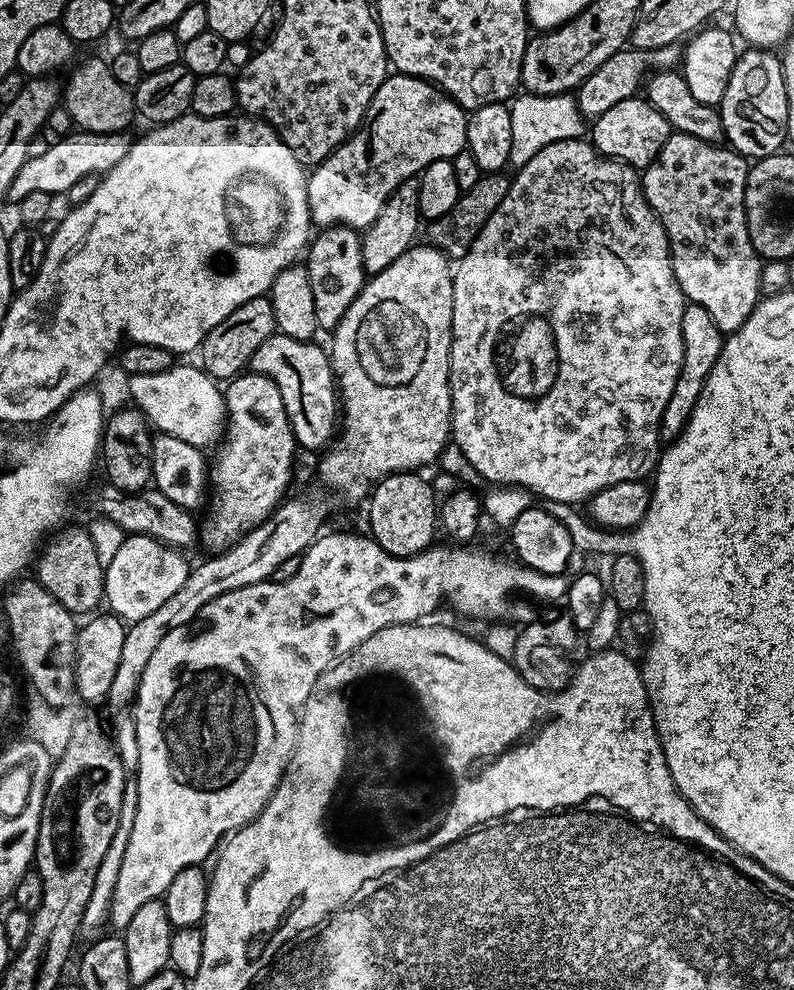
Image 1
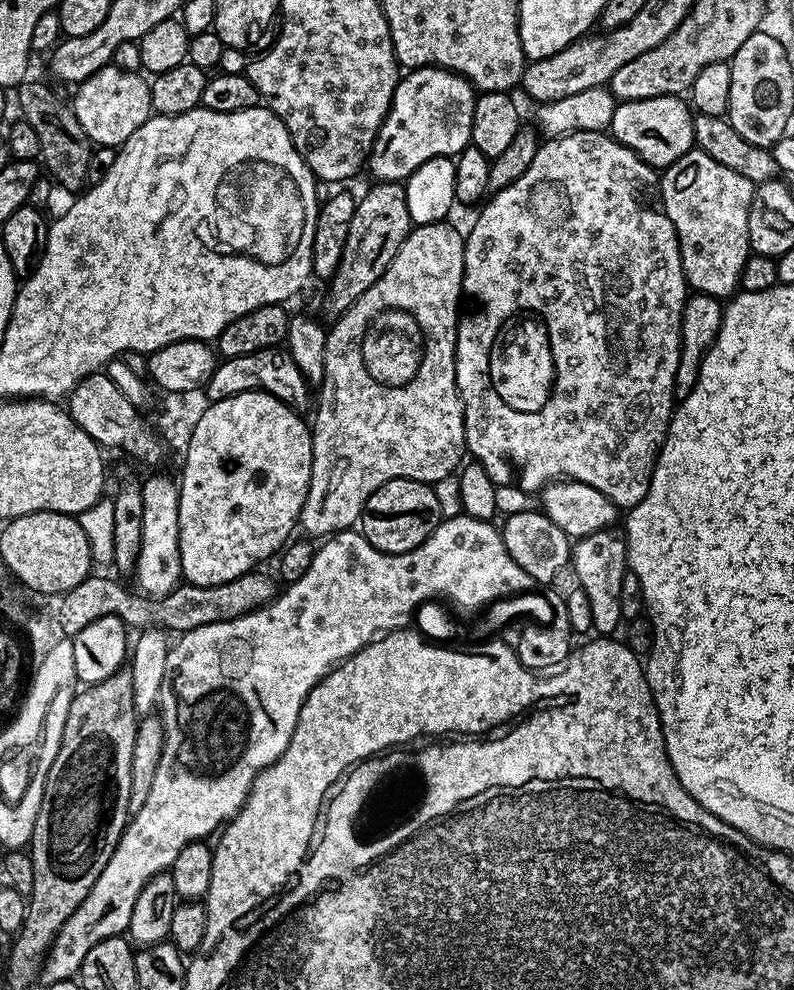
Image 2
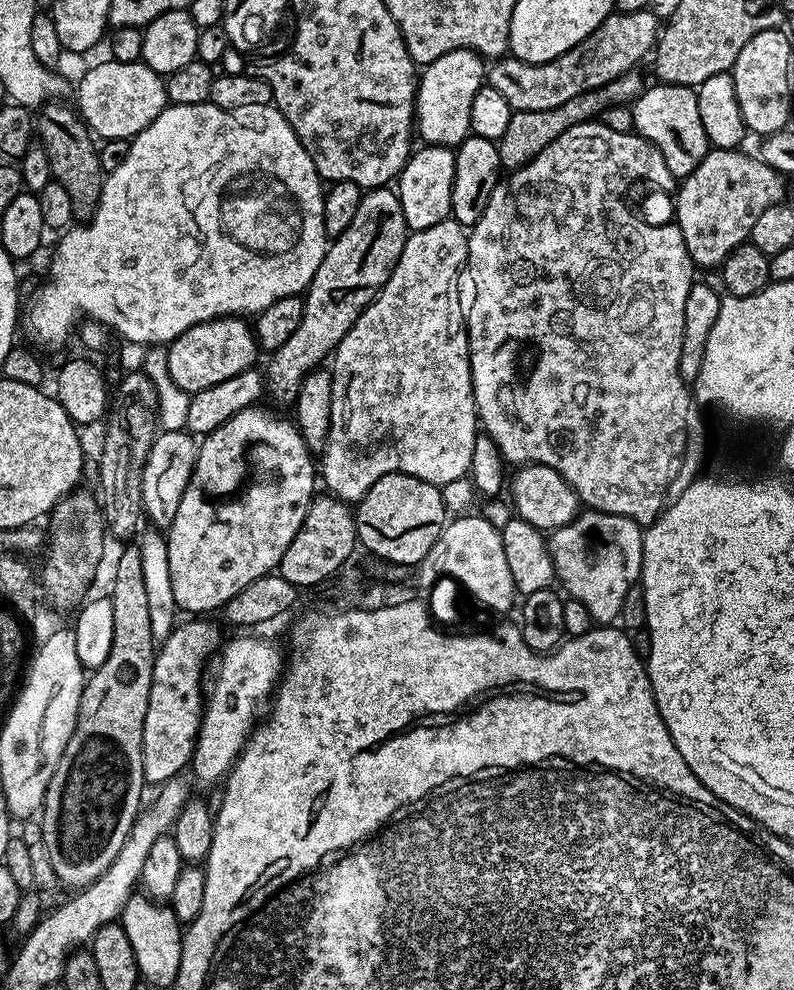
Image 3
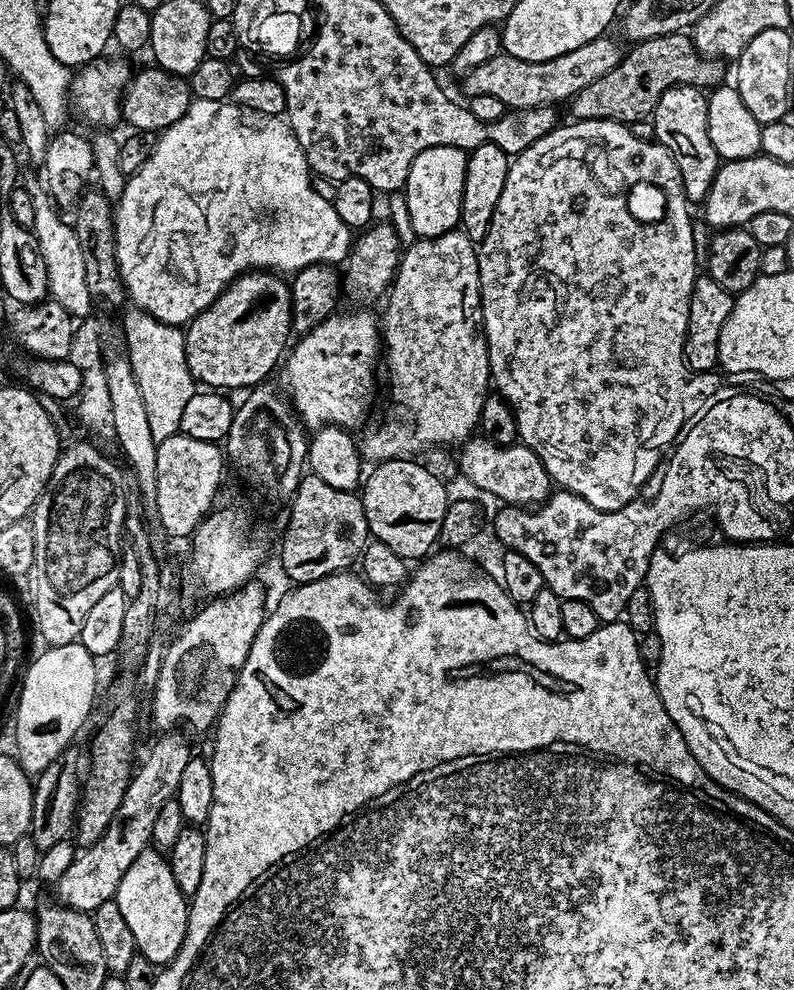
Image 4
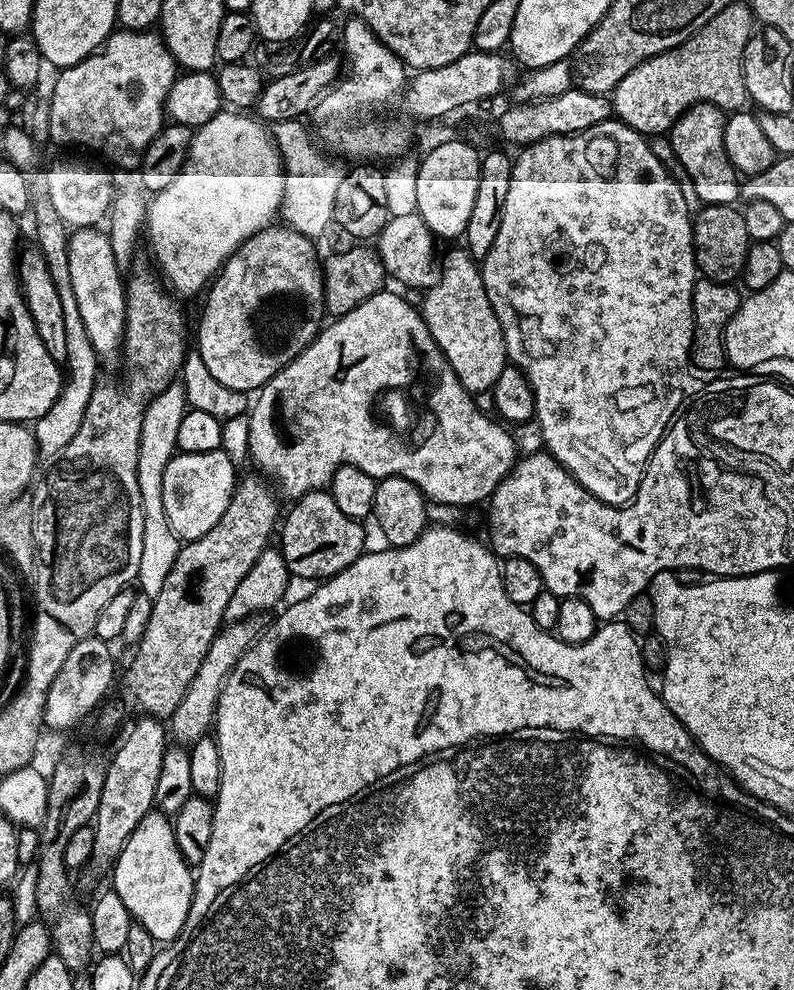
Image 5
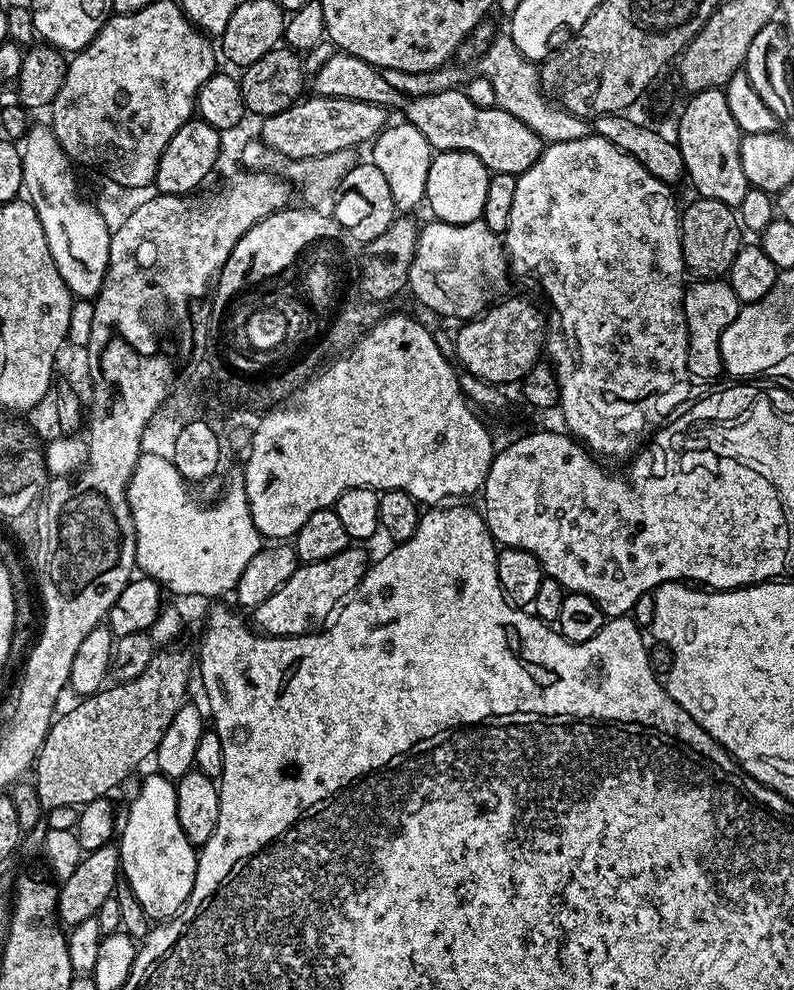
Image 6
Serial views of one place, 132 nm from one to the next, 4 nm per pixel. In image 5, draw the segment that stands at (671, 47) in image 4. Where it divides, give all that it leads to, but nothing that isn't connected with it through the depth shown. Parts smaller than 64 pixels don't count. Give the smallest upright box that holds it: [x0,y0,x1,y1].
[610,2,754,136]

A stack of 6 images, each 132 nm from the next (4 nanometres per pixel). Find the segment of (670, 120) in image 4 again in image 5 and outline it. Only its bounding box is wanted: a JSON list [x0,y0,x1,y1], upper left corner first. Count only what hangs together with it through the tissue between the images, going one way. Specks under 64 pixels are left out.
[670,104,742,205]

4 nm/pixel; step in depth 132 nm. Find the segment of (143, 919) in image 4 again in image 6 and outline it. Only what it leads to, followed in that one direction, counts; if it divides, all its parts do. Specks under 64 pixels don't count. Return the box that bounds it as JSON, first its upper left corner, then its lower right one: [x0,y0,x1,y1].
[118,774,197,922]

